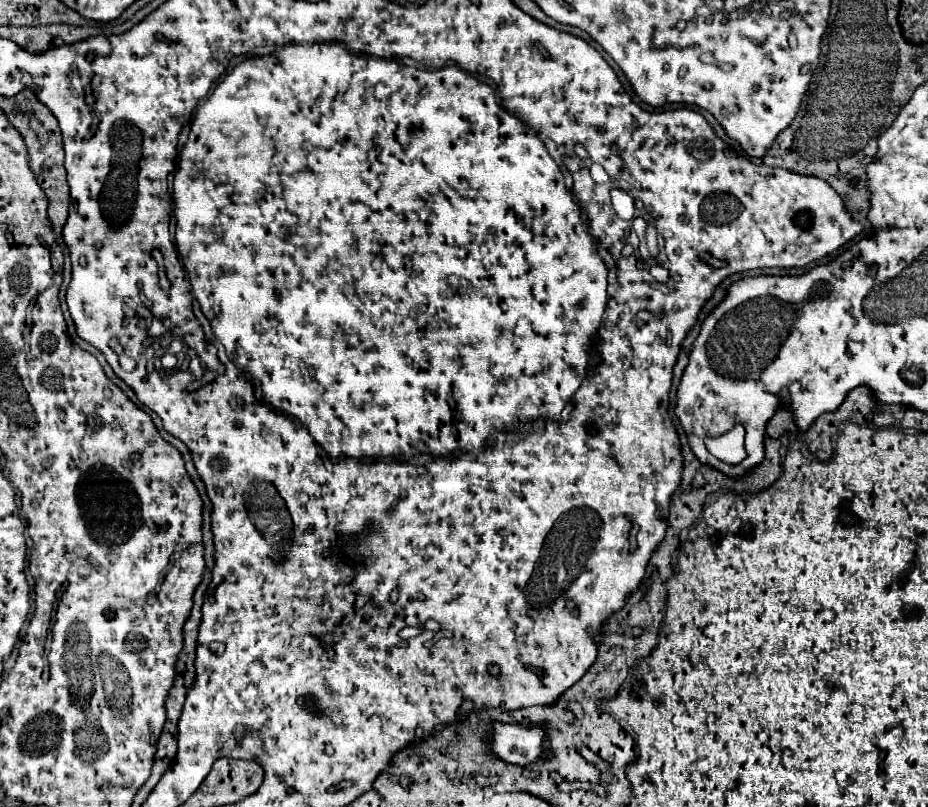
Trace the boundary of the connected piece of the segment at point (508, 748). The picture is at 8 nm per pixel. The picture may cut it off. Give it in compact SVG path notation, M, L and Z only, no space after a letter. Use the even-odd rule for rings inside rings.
M496 723L492 751L502 761L526 765L540 757L542 743L544 743L544 731L540 727L520 727L520 725ZM516 749L522 749L524 755L516 753Z

